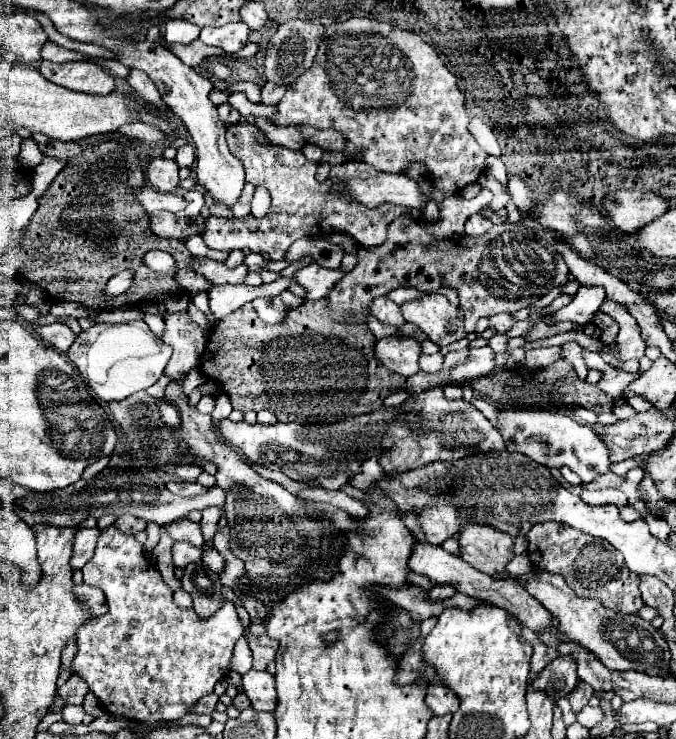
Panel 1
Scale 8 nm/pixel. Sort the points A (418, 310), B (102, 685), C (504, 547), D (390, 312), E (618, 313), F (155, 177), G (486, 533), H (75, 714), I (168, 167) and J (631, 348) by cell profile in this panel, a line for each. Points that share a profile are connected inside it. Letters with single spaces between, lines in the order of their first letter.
A
B
C G
D
E J
F I
H

